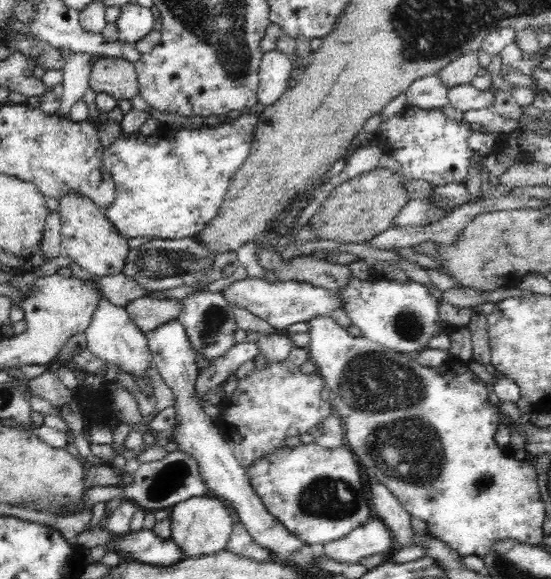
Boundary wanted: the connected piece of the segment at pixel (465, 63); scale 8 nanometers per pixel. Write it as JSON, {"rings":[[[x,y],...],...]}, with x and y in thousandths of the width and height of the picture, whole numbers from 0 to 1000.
{"rings":[[[849,90],[831,97],[808,117],[797,121],[797,138],[813,154],[837,147],[855,145],[871,119],[866,90]]]}

